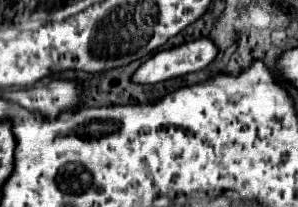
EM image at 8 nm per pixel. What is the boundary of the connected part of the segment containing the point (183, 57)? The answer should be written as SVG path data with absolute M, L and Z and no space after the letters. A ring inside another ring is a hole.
M201 37L171 49L157 51L133 73L131 81L139 85L155 85L161 81L183 77L187 73L205 69L215 59L215 55L217 45L211 39Z

